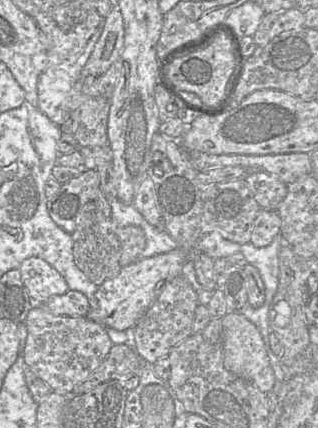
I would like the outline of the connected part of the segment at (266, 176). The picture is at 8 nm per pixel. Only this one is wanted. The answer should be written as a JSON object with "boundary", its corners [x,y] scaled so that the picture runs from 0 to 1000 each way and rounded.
{"boundary":[[[792,400],[767,421],[821,488],[871,491],[903,456],[903,430],[862,407]]]}

